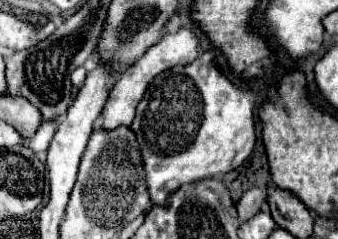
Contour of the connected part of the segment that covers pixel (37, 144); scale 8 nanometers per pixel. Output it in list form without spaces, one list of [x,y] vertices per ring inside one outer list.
[[[59,117],[55,121],[45,121],[41,127],[39,127],[39,133],[35,133],[33,139],[25,139],[27,145],[33,149],[33,151],[45,151],[53,139],[53,133],[57,129],[57,123],[59,123]]]

